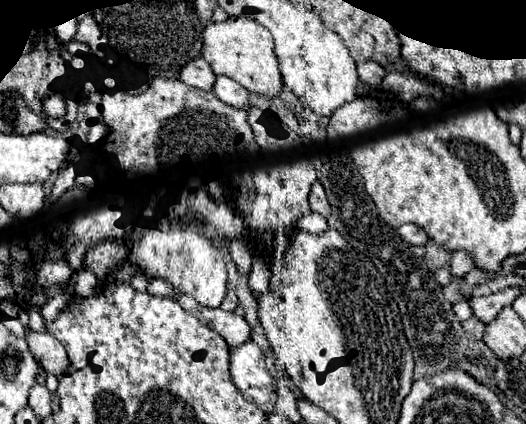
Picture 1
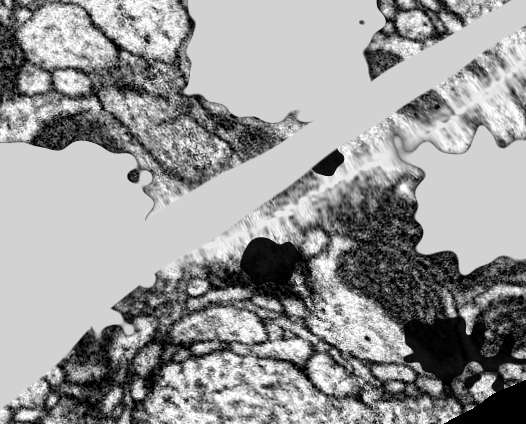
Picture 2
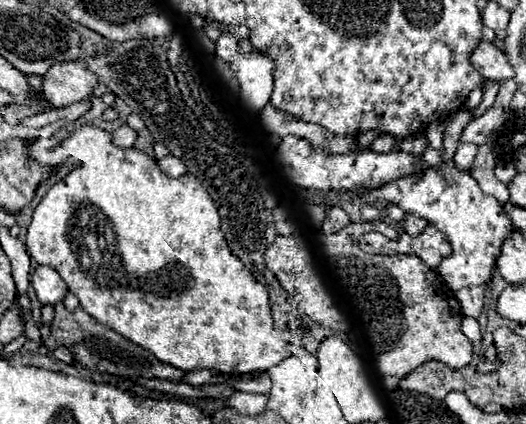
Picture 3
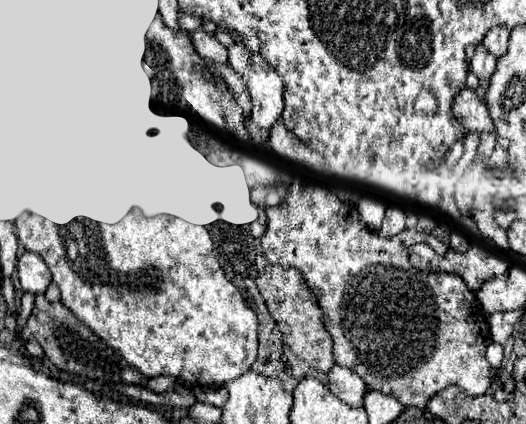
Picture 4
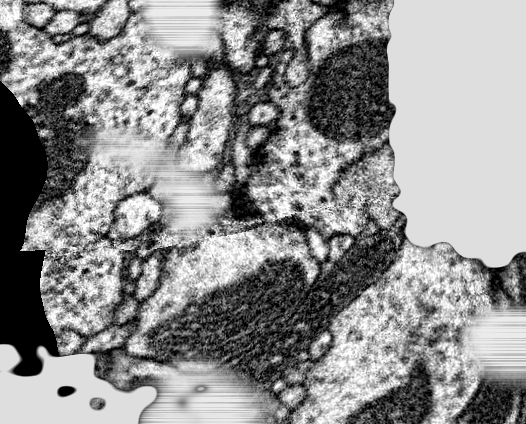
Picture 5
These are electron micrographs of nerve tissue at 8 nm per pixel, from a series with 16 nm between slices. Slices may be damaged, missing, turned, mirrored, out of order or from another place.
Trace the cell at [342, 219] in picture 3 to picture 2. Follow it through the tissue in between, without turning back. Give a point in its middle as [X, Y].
[197, 286]

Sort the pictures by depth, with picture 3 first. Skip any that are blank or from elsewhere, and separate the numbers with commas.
3, 4, 5, 1, 2

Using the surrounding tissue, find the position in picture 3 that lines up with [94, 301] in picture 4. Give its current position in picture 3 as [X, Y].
[116, 304]

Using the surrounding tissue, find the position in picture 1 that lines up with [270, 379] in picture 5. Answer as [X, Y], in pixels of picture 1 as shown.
[433, 286]

